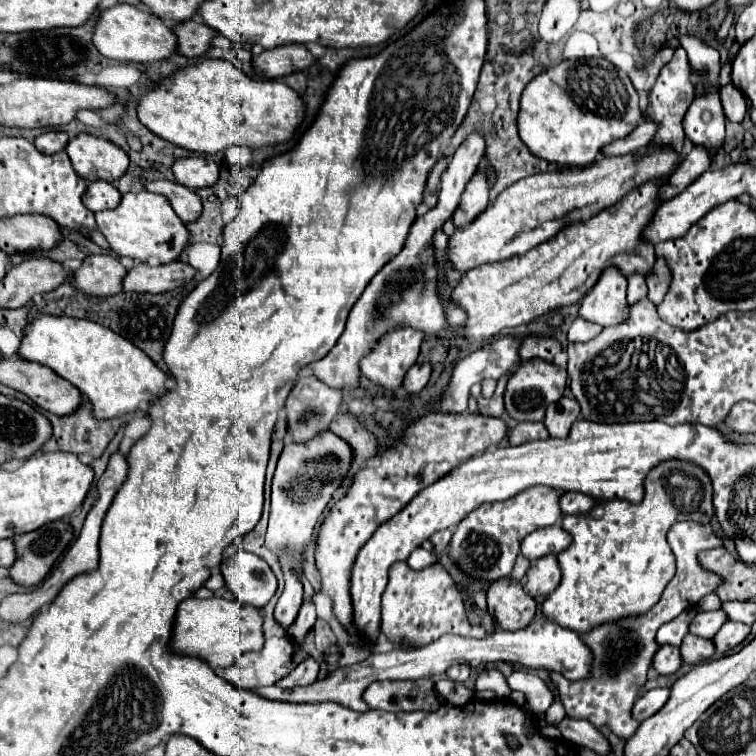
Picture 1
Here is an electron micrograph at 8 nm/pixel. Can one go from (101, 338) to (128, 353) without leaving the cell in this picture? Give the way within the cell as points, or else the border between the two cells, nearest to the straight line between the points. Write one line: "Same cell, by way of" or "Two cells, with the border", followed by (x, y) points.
Same cell, by way of (116, 341)

